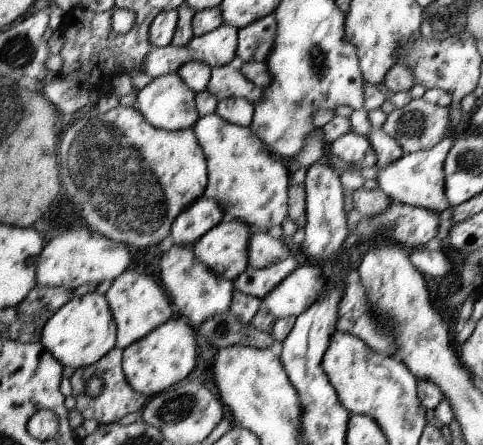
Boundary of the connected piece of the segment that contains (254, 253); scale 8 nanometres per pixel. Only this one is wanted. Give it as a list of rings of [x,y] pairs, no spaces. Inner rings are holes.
[[[267,232],[252,233],[248,242],[247,268],[254,270],[268,268],[278,264],[288,254],[290,247],[280,238],[273,238]]]

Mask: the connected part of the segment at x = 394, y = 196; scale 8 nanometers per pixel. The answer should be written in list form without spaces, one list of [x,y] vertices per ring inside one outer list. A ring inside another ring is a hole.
[[[454,134],[446,135],[436,146],[430,147],[430,150],[415,153],[405,152],[402,158],[393,162],[390,166],[379,169],[376,179],[382,192],[394,202],[426,208],[426,210],[432,210],[436,214],[442,214],[445,210],[450,209],[445,194],[443,168],[448,151],[454,143]]]

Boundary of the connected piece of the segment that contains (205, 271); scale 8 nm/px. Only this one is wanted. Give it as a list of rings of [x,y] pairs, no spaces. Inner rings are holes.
[[[174,244],[164,252],[162,262],[160,262],[160,274],[172,306],[178,308],[175,314],[180,312],[182,316],[186,316],[194,328],[198,328],[204,320],[216,314],[226,313],[230,308],[235,284],[231,280],[219,277],[202,262],[198,262],[194,254],[194,244],[180,246]]]

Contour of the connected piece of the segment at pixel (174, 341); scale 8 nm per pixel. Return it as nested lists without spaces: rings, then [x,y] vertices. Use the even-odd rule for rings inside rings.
[[[175,315],[123,350],[122,370],[134,392],[151,398],[186,379],[196,366],[196,358],[198,352],[196,342],[192,338],[192,330],[184,322],[176,320]]]

